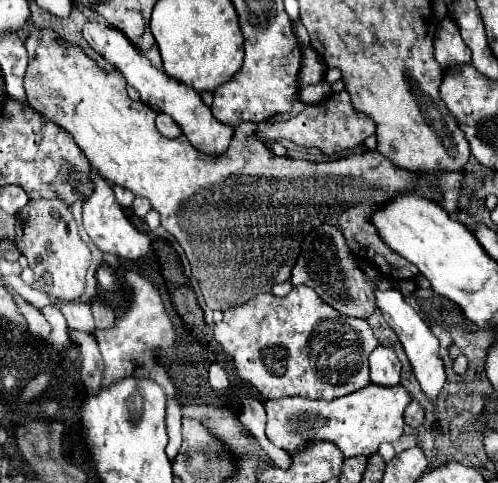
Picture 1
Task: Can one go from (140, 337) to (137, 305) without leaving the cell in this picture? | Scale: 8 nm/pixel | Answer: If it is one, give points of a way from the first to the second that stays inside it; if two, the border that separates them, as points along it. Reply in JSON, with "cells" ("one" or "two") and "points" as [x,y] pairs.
{"cells":"one","points":[[142,330]]}

